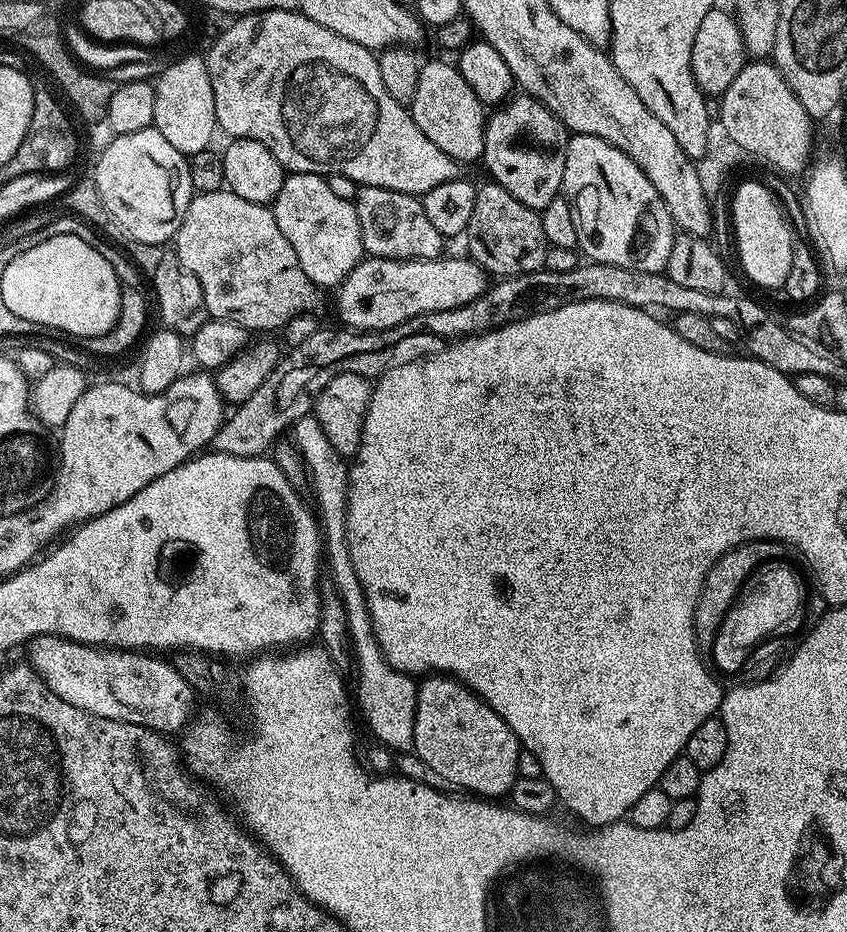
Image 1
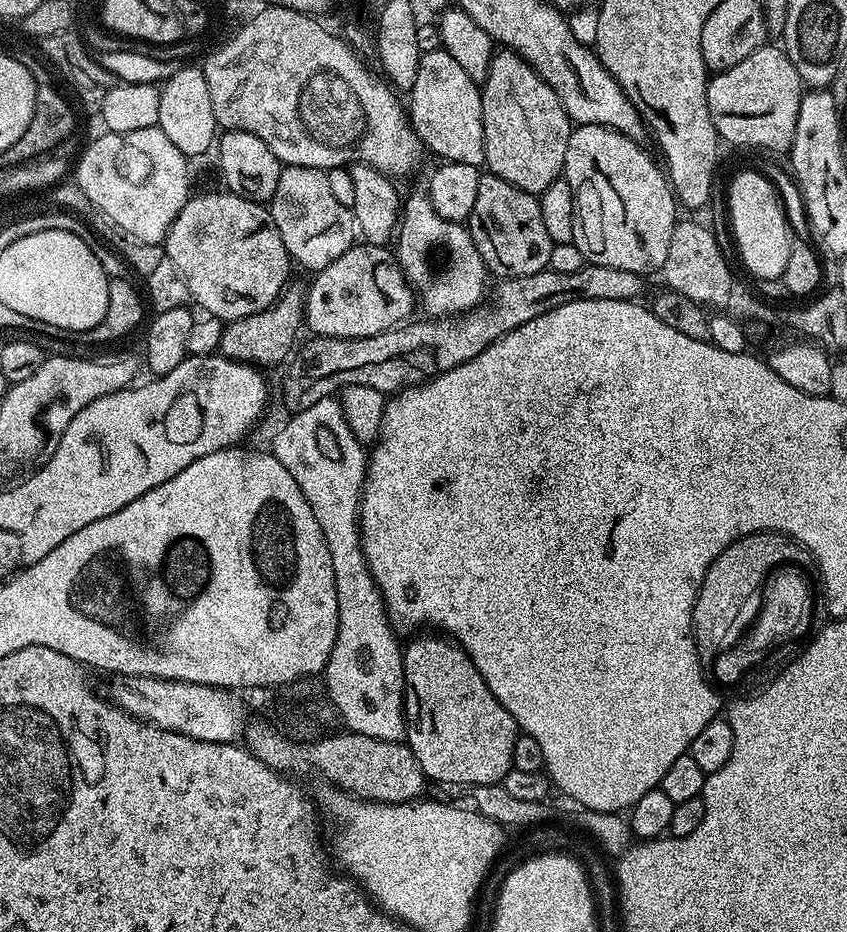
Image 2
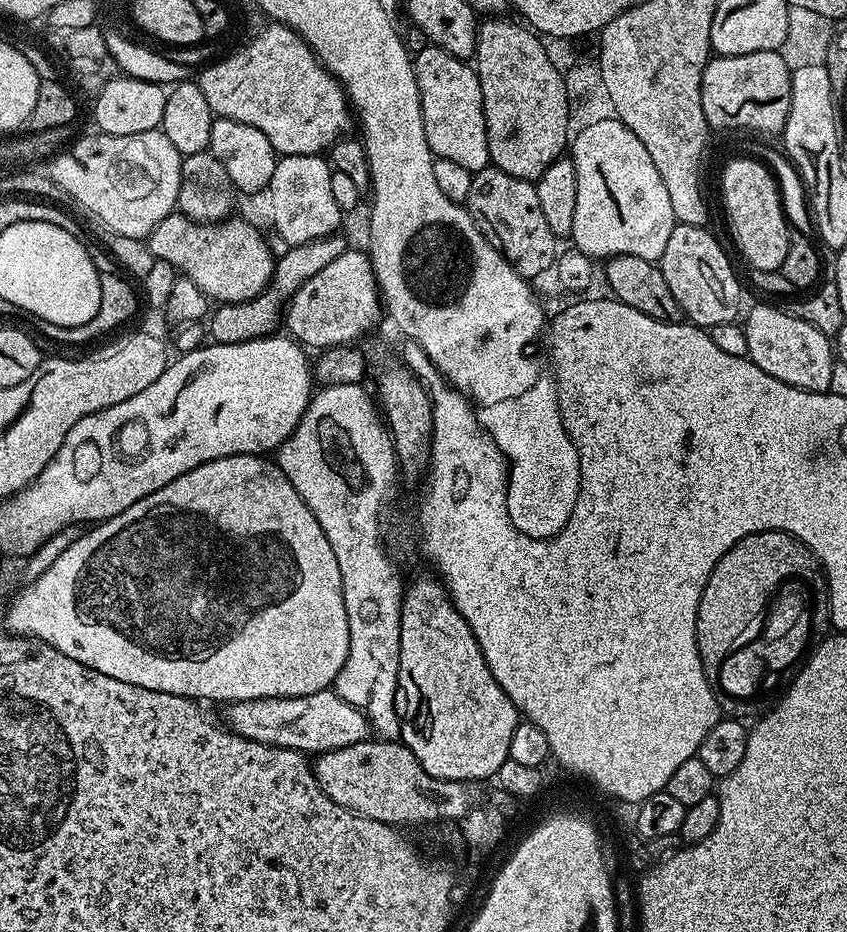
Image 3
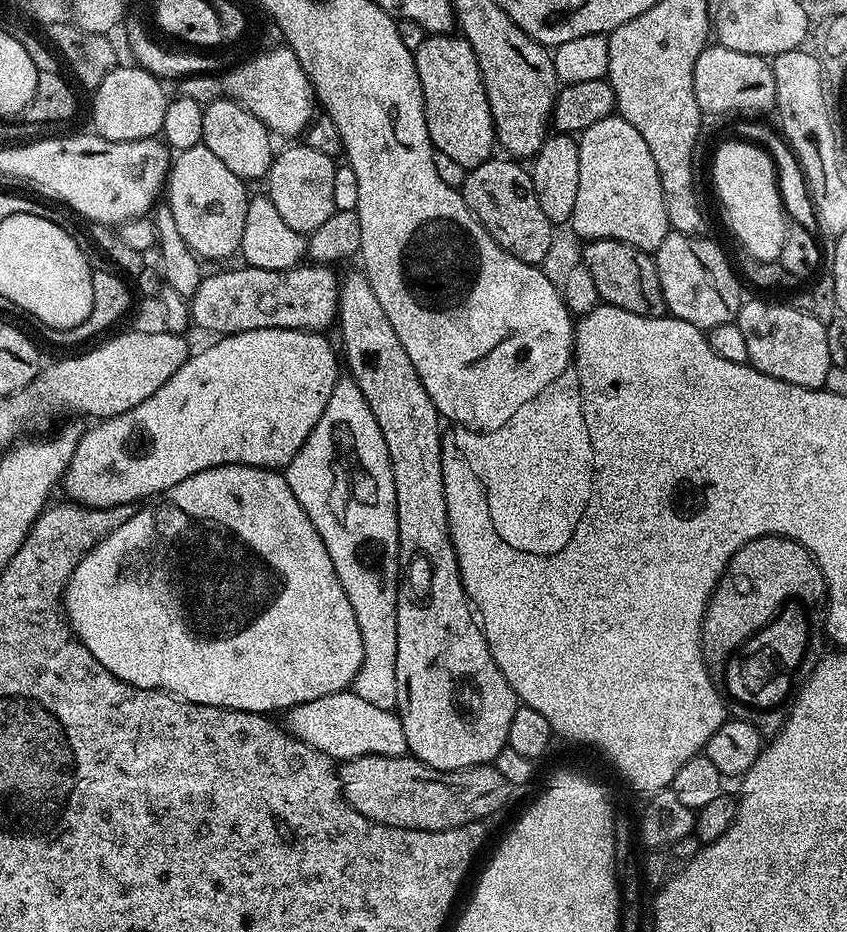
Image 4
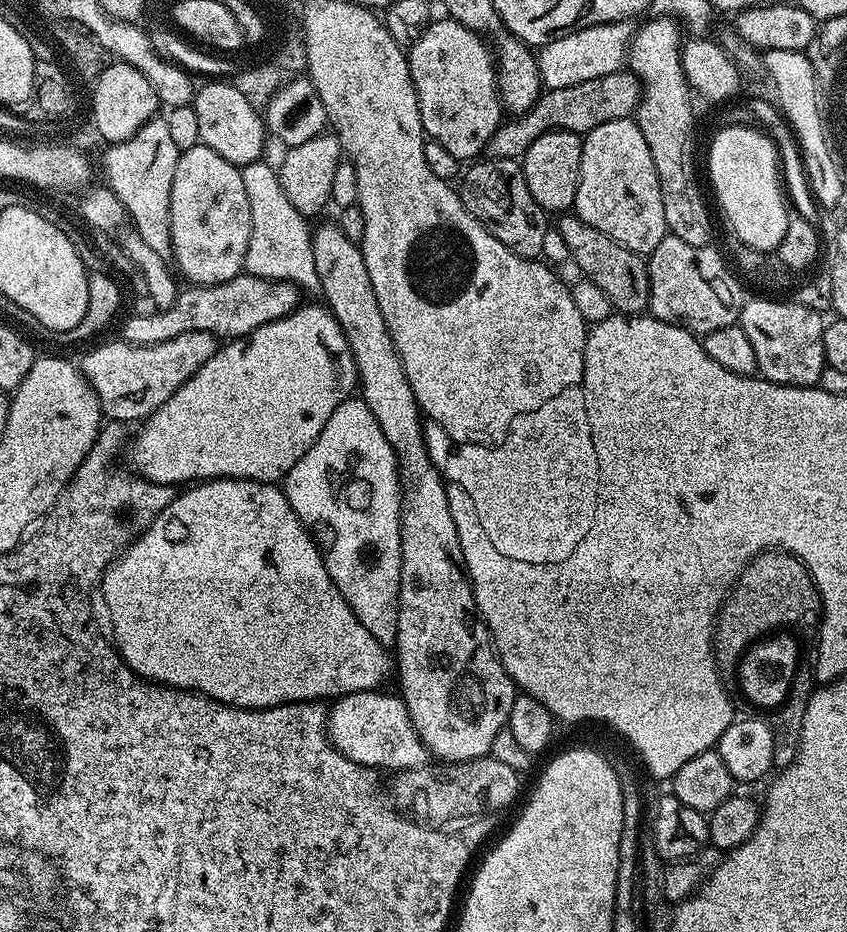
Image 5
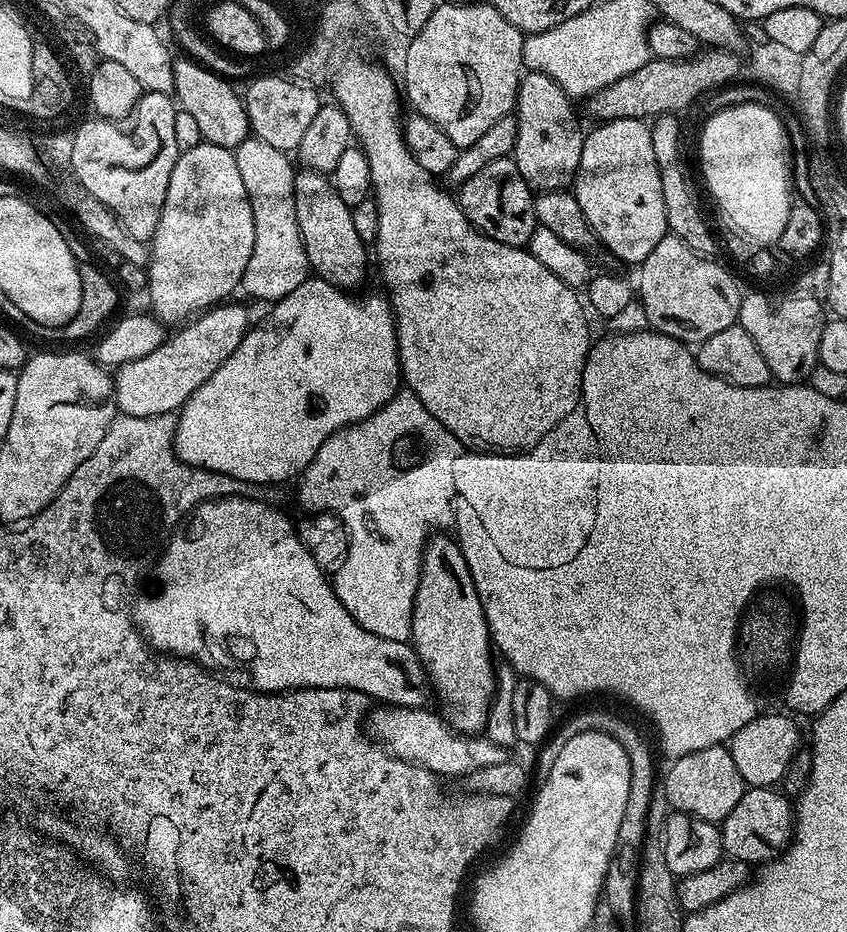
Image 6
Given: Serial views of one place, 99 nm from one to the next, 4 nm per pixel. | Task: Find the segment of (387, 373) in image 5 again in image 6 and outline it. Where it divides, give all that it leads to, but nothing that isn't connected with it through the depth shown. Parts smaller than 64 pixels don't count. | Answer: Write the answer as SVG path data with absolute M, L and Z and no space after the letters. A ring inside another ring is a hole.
M297 171L293 178L293 198L298 230L311 271L335 288L356 290L352 288L358 287L368 272L370 252L364 249L367 248L366 241L358 238L358 230L354 230L352 209L338 198L338 190L334 190L331 179L322 172ZM432 534L424 546L424 557L420 559L418 590L412 611L412 634L410 643L420 656L420 665L427 673L431 691L444 707L442 716L456 732L466 736L483 733L492 698L496 694L496 668L492 664L494 645L488 634L486 614L474 586L474 578L466 566L466 558L459 544L448 534Z

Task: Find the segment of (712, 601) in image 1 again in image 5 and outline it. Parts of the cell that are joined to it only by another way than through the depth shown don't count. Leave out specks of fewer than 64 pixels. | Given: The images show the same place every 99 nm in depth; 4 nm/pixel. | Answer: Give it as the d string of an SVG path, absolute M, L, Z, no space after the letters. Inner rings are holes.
M769 550L758 553L736 579L736 585L729 592L728 599L725 600L719 616L716 617L716 631L712 633L712 653L721 677L728 678L735 673L741 656L757 640L777 630L787 629L784 628L787 624L804 623L806 627L815 629L821 616L820 592L816 589L814 578L805 564L790 552Z

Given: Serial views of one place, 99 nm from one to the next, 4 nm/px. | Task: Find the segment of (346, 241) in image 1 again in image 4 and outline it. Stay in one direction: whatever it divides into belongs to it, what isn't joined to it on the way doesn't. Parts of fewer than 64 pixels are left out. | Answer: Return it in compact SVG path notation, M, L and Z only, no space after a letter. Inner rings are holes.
M296 142L293 148L284 148L275 153L266 177L266 195L286 225L301 234L318 230L326 218L336 211L334 206L334 174L338 164L333 157L314 150L306 142Z

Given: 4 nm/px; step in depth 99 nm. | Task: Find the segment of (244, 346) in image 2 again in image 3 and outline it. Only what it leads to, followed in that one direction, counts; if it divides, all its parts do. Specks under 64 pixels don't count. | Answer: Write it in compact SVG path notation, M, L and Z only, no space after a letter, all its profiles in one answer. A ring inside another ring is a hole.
M340 234L323 236L316 238L314 242L304 242L285 247L282 255L275 261L275 268L272 274L272 280L263 292L248 301L242 301L240 304L223 304L221 303L215 311L211 313L212 328L210 324L210 336L215 343L233 344L234 342L250 342L263 336L273 335L276 328L281 327L282 321L286 316L286 305L292 299L303 284L310 282L318 270L330 266L338 254L349 251L350 244L340 237Z

